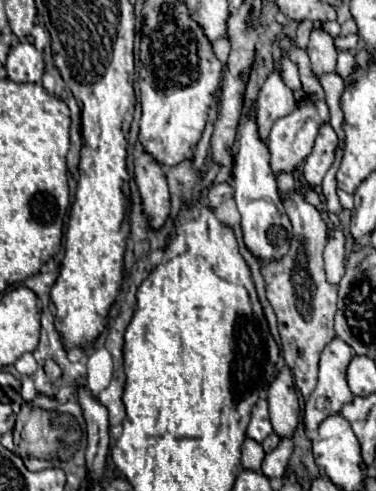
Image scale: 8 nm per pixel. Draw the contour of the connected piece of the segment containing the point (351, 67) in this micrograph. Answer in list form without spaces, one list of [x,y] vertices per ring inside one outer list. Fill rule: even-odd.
[[[339,52],[335,72],[337,72],[337,74],[341,74],[341,76],[351,76],[351,74],[355,72],[355,68],[357,68],[355,58],[353,58],[349,52]]]

